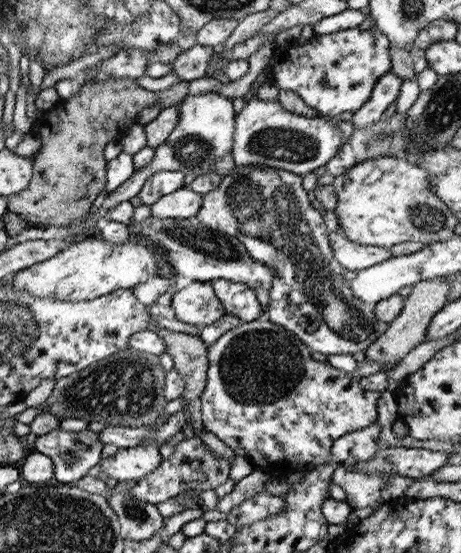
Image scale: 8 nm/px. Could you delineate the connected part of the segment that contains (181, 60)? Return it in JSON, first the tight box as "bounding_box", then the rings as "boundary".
{"bounding_box":[169,43,214,82],"boundary":[[[197,43],[182,51],[169,65],[171,72],[182,81],[189,82],[204,76],[208,60],[213,56],[214,47]]]}

